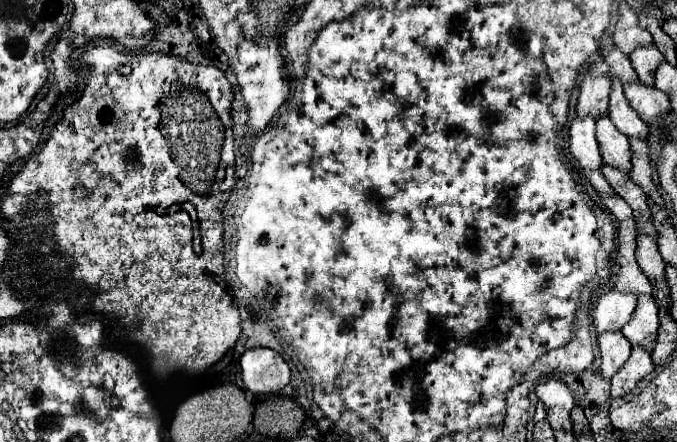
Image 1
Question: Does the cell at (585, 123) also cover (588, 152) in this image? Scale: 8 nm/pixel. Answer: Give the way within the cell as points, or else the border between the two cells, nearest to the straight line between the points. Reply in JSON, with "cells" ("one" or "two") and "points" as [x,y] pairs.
{"cells":"one","points":[[589,138]]}

